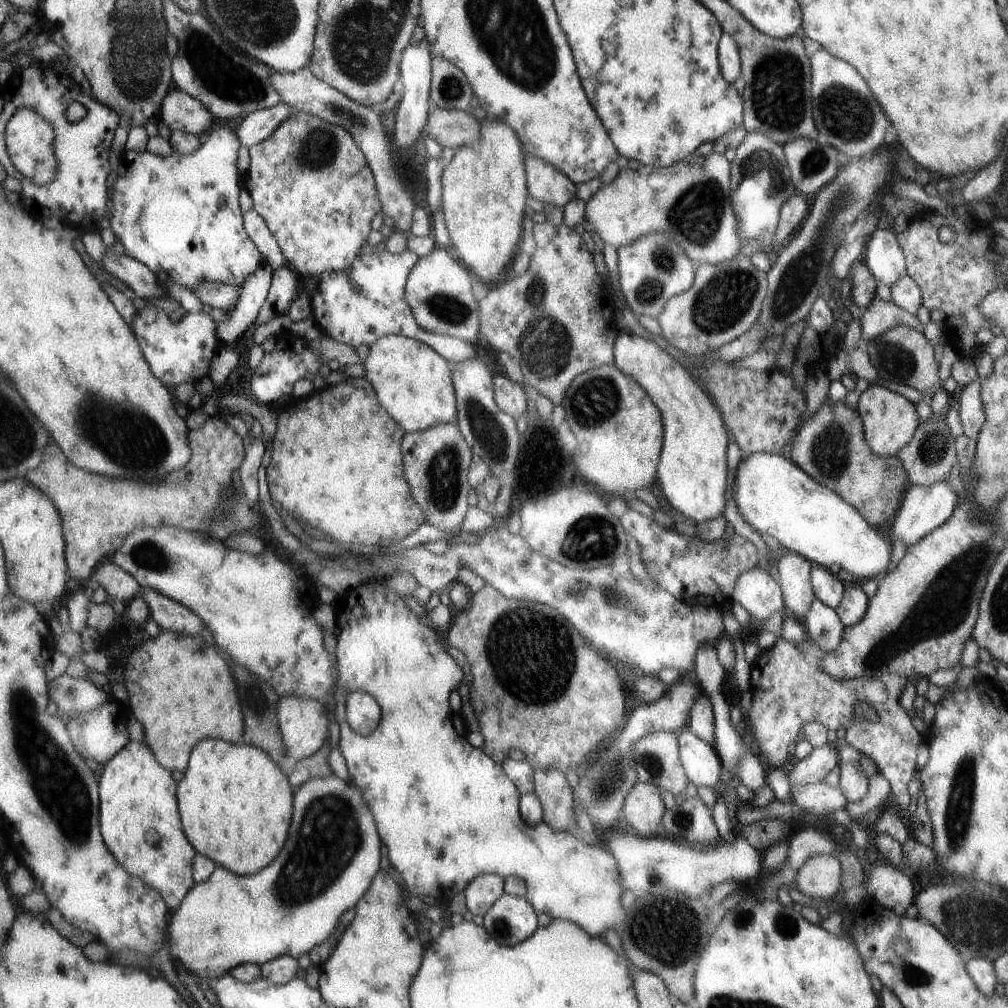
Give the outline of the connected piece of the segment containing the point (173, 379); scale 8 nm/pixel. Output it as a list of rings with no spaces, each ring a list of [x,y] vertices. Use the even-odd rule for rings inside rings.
[[[143,304],[134,318],[133,328],[140,336],[140,344],[144,344],[144,354],[156,370],[156,376],[160,376],[160,380],[164,380],[164,384],[168,386],[180,386],[184,382],[197,385],[204,378],[210,378],[212,364],[224,346],[220,340],[219,323],[203,311],[190,312],[176,323],[170,320],[170,314],[164,310],[151,309]]]

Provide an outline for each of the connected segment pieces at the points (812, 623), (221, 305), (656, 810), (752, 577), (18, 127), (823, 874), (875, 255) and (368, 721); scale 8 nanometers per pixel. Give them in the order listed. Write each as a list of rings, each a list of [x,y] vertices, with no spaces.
[[[815,599],[804,616],[802,623],[805,626],[807,638],[814,642],[820,650],[826,653],[834,652],[842,641],[844,624],[840,621],[835,610]]]
[[[206,283],[200,284],[200,288],[196,288],[193,292],[200,298],[202,306],[209,306],[211,310],[224,310],[230,314],[242,300],[242,294],[240,295],[238,290],[239,287],[225,283]]]
[[[639,782],[628,796],[624,806],[625,819],[639,835],[646,838],[664,833],[664,820],[668,808],[658,786]]]
[[[762,565],[748,569],[735,584],[733,602],[738,602],[757,621],[767,621],[772,615],[785,611],[779,584],[762,570]]]
[[[22,108],[12,118],[8,126],[8,149],[16,167],[36,184],[52,184],[58,174],[58,156],[56,156],[56,130],[44,116],[32,108]]]
[[[818,854],[818,856],[810,858],[804,866],[798,869],[798,876],[796,876],[793,886],[796,886],[802,894],[810,898],[836,899],[841,894],[839,887],[842,874],[841,863],[837,854]]]
[[[877,228],[866,246],[863,261],[876,280],[888,288],[907,275],[906,259],[893,231]]]
[[[351,692],[348,696],[349,722],[355,732],[371,736],[380,726],[380,704],[366,692]]]

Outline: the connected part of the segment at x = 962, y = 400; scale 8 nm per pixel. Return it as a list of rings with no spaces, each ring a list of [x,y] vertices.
[[[977,380],[955,394],[956,402],[960,404],[958,414],[964,428],[963,435],[974,441],[977,441],[986,421],[980,392],[980,383]]]

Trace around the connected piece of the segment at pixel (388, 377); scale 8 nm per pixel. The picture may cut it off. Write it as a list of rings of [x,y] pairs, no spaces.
[[[384,335],[376,346],[372,346],[365,370],[366,378],[375,385],[382,405],[408,434],[430,430],[438,424],[456,424],[460,420],[454,366],[431,345],[408,336]]]

